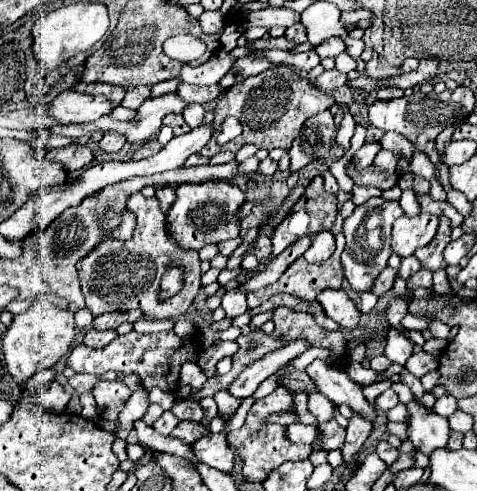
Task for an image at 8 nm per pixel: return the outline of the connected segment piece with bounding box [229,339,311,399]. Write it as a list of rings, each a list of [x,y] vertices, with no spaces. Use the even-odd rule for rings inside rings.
[[[295,339],[287,345],[281,347],[281,351],[271,351],[267,353],[263,359],[251,363],[229,387],[229,393],[237,399],[249,397],[255,393],[255,389],[269,377],[273,375],[277,369],[281,369],[285,363],[289,363],[291,359],[299,357],[303,351],[307,351],[311,347],[311,343],[307,343],[307,339]]]

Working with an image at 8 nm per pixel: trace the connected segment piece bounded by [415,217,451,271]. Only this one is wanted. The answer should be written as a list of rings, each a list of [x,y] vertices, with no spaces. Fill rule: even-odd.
[[[439,217],[439,227],[437,227],[437,233],[435,233],[433,241],[429,245],[425,245],[425,247],[415,251],[415,257],[421,261],[421,267],[429,269],[429,271],[445,269],[447,263],[443,259],[443,251],[445,251],[449,241],[451,241],[449,219],[447,217]]]

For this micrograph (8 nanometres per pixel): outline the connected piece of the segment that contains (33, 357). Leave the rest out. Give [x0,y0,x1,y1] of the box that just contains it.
[3,301,75,383]

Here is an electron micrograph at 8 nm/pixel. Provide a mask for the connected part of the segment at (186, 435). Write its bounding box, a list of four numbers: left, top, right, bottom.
[171,421,207,445]

